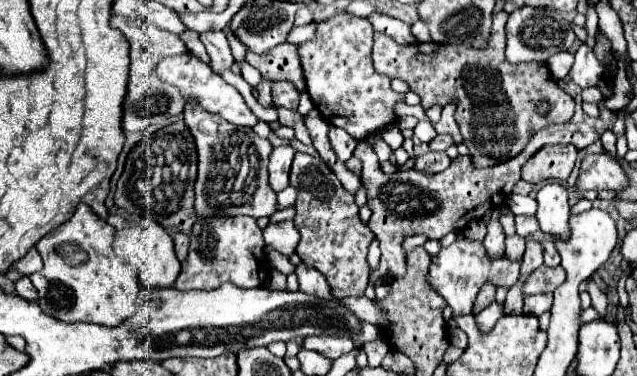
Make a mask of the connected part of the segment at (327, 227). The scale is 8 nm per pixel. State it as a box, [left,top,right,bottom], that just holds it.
[290,153,374,297]

